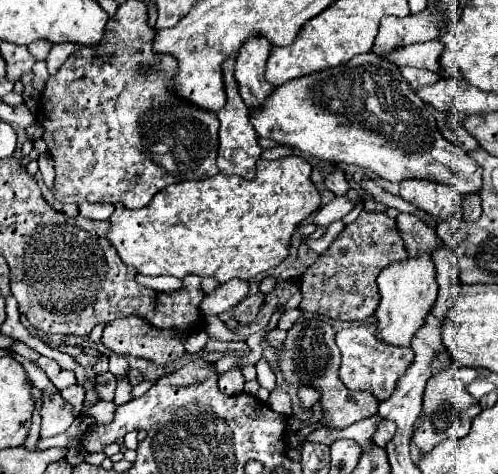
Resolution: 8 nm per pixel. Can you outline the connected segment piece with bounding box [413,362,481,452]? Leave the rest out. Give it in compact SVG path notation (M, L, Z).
M451 362L449 366L441 368L431 376L425 388L423 396L423 412L425 420L423 424L413 432L413 440L421 452L431 452L439 442L447 438L465 438L471 430L473 418L481 412L479 402L467 392L467 386L457 378L459 374L459 364Z

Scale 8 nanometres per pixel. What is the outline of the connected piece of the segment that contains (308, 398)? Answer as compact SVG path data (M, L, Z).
M307 386L303 388L303 390L299 390L299 400L301 400L301 408L303 410L309 410L309 408L313 408L315 404L317 404L317 400L319 400L319 394L315 394L315 390L307 390Z

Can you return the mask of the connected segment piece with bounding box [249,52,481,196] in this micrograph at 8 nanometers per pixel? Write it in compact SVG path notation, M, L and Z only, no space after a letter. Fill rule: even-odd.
M373 52L359 54L341 66L313 72L277 86L259 108L249 112L249 122L263 138L331 164L357 164L361 168L369 168L391 182L401 182L403 178L427 178L441 184L453 184L461 196L481 190L479 164L467 152L441 136L435 118L427 112L421 98L411 92L401 70Z

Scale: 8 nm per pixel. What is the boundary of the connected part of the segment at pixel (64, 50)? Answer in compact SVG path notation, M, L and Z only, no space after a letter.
M63 42L63 44L57 44L57 46L53 46L51 48L51 52L49 52L49 56L47 56L47 70L49 70L49 74L55 74L57 70L59 70L59 66L69 58L69 54L71 52L77 52L77 50L81 50L83 46L79 44L75 44L75 42Z

